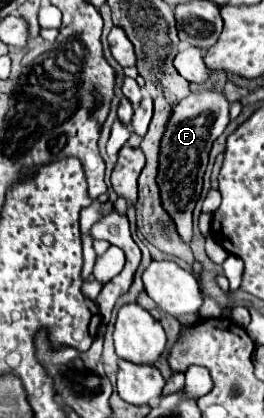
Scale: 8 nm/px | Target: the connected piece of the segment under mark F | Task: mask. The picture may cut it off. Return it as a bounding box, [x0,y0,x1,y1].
[156,87,230,243]

